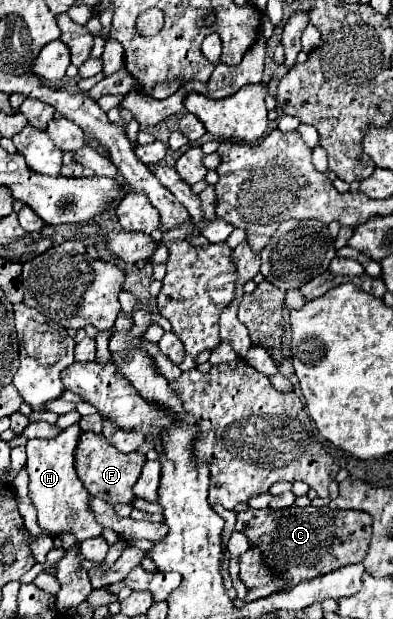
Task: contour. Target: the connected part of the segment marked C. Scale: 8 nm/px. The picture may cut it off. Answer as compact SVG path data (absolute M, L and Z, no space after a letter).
M293 504L293 506L281 508L281 510L249 508L247 512L239 512L239 530L247 536L251 548L257 548L263 552L263 562L273 572L273 576L283 580L281 590L291 590L293 586L297 586L303 580L313 580L317 576L323 576L323 574L343 568L347 564L361 562L367 554L367 546L369 546L369 538L371 538L371 516L363 510L331 510L329 506L299 508Z

